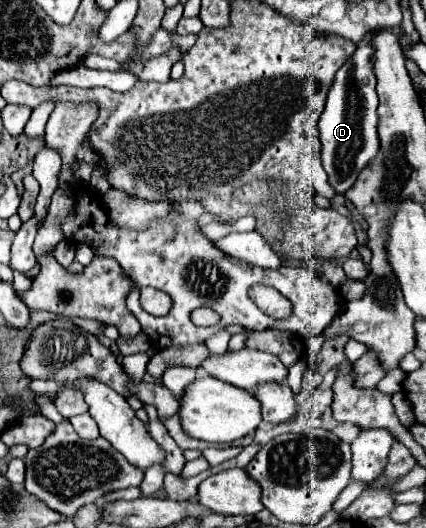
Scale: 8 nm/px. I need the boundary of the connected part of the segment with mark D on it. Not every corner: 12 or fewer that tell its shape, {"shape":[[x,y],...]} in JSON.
{"shape":[[370,32],[320,116],[322,166],[348,192],[378,154]]}

